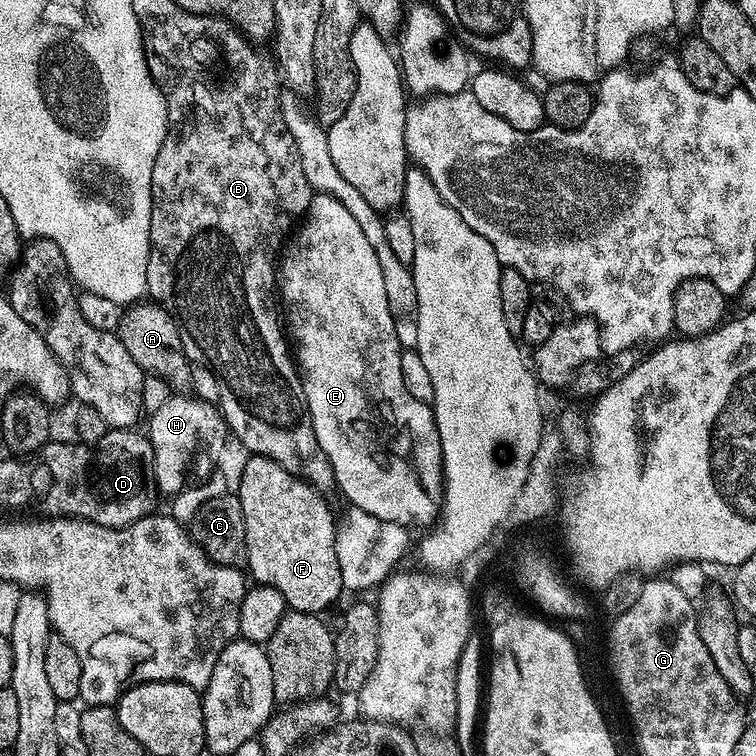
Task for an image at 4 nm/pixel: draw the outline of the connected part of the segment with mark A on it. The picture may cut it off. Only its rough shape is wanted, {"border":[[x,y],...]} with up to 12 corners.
{"border":[[155,302],[120,317],[130,358],[169,389],[192,387],[176,321]]}

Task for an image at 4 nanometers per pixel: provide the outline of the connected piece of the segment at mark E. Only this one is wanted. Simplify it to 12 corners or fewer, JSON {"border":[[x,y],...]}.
{"border":[[313,195],[278,260],[314,438],[351,507],[431,525],[431,404],[378,254]]}

